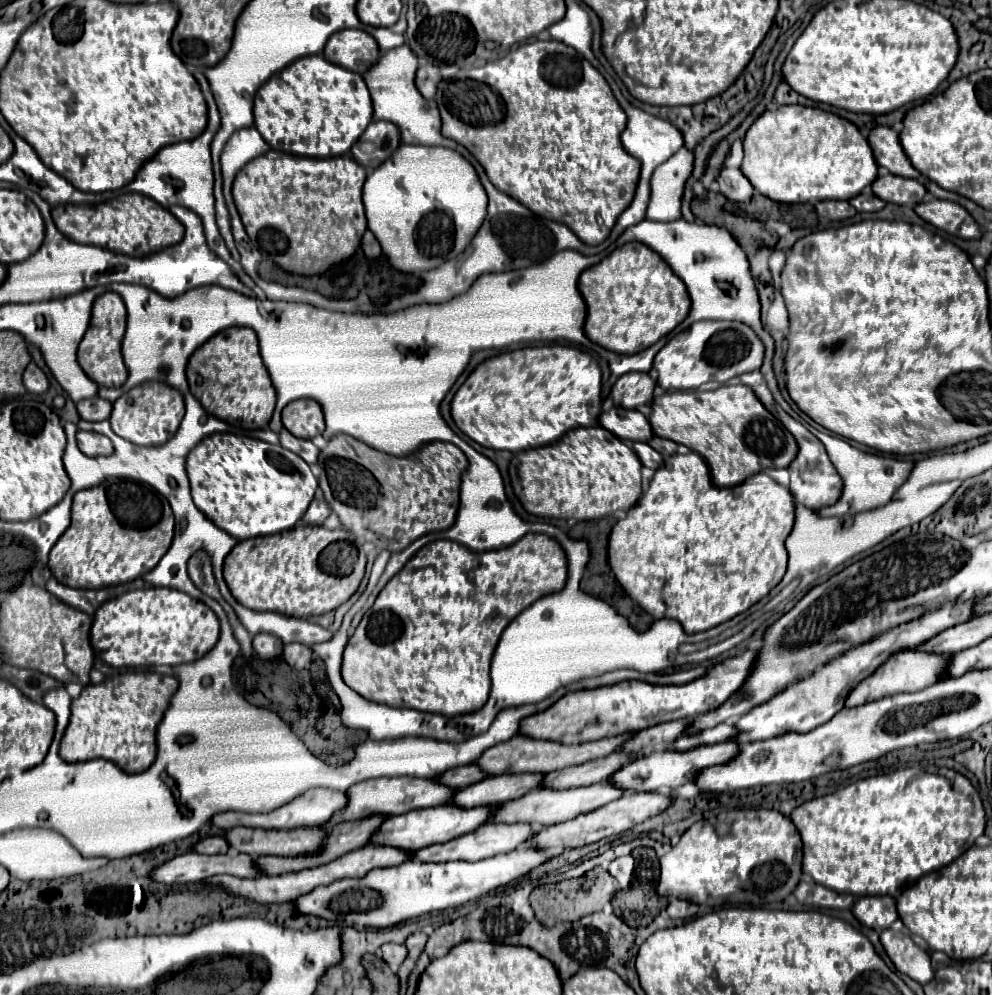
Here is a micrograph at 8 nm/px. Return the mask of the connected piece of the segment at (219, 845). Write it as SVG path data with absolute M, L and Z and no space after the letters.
M204 837L194 845L196 853L204 853L204 855L218 855L218 853L226 853L228 851L228 843L224 841L224 837Z

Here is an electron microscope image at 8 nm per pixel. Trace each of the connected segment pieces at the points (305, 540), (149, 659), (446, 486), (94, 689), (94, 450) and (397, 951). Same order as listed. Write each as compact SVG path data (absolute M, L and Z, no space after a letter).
M296 525L296 527L276 533L276 535L242 539L232 547L232 551L224 559L224 579L228 583L230 593L236 597L236 601L242 603L244 607L254 609L254 611L276 611L276 613L294 615L294 617L310 617L310 615L328 613L328 611L340 607L344 601L348 601L364 577L364 569L352 571L348 577L332 577L332 575L326 575L318 567L320 551L326 545L330 545L332 541L342 541L342 539L348 539L348 533L342 529L330 531L330 529L312 527L312 525L310 527Z
M148 587L134 589L102 603L90 627L90 645L98 659L112 667L146 667L146 665L182 665L208 653L218 641L220 625L212 609L190 595Z
M336 435L320 451L318 465L322 467L330 487L330 493L324 493L324 499L338 515L340 523L354 535L360 535L366 541L372 539L378 549L388 549L394 553L406 549L406 545L410 545L418 537L432 531L444 531L454 523L460 499L460 479L468 467L468 461L456 445L442 441L426 443L406 457L394 457L372 449L350 435Z
M154 671L120 673L98 685L86 685L70 705L72 713L60 743L60 757L68 763L106 759L128 773L146 771L156 759L156 727L176 689L176 677Z
M78 431L76 435L78 447L84 455L110 455L114 451L112 441L106 435L92 433L92 431Z
M384 943L380 949L382 949L382 959L388 963L388 967L392 971L398 971L402 961L406 959L406 947L398 943Z

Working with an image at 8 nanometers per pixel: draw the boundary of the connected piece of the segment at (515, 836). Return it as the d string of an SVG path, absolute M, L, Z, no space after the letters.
M514 823L514 825L480 825L480 829L474 829L472 833L466 833L462 837L456 837L452 841L440 843L440 845L428 845L418 851L410 853L410 861L424 861L424 863L448 863L448 861L480 861L488 859L492 855L508 853L516 849L518 845L524 845L532 839L534 831L530 825Z

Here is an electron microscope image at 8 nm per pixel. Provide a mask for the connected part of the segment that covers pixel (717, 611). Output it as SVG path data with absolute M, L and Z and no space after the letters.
M686 453L686 455L672 455L668 457L660 469L656 469L648 489L644 491L642 499L628 511L628 515L618 521L608 537L608 563L610 569L614 571L618 583L624 587L624 591L652 617L672 617L676 621L680 621L680 625L684 627L686 633L700 633L706 629L712 629L728 619L732 619L734 615L746 611L748 607L752 607L754 603L758 603L762 597L766 597L770 593L770 589L774 585L780 583L780 579L786 573L786 547L784 541L788 537L788 533L792 531L794 525L794 501L792 495L788 493L786 487L778 485L774 479L770 479L764 473L752 475L748 477L744 483L736 485L736 487L726 487L726 489L718 489L712 485L710 477L708 477L708 465L704 463L702 457L698 457L698 453Z

